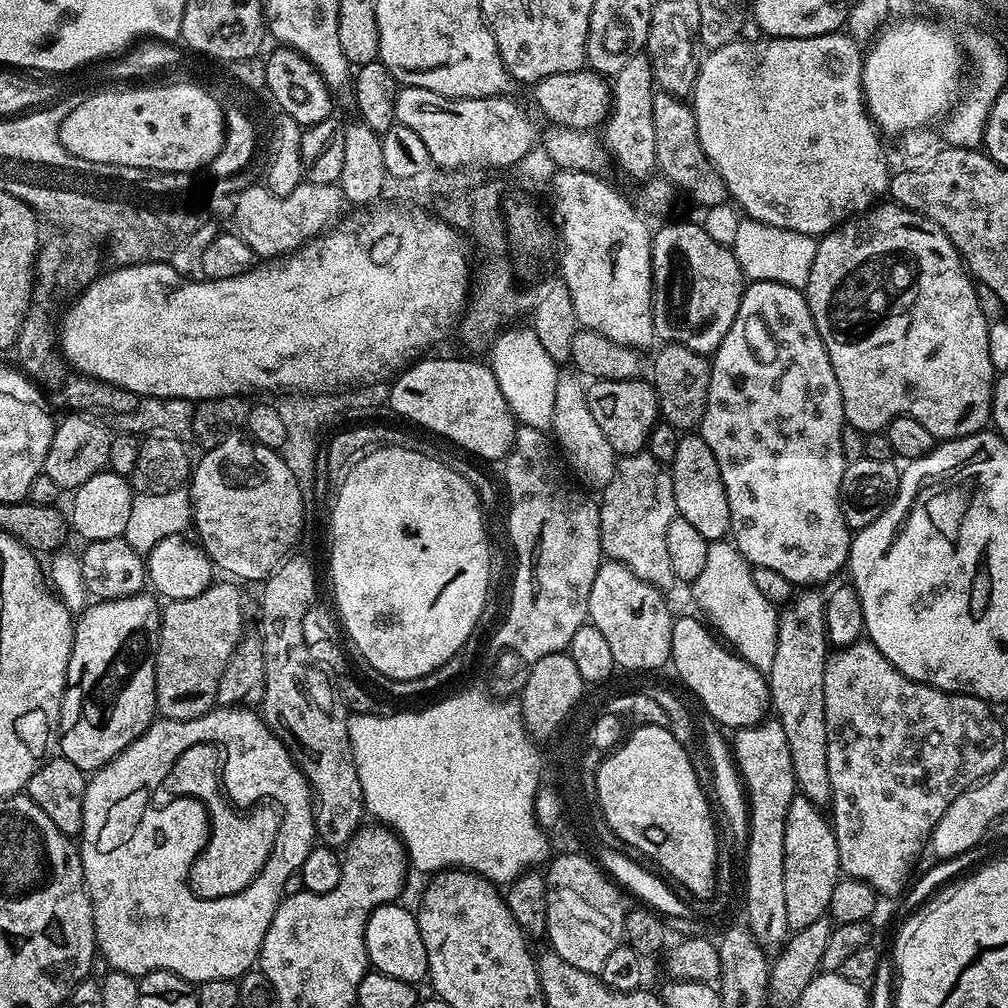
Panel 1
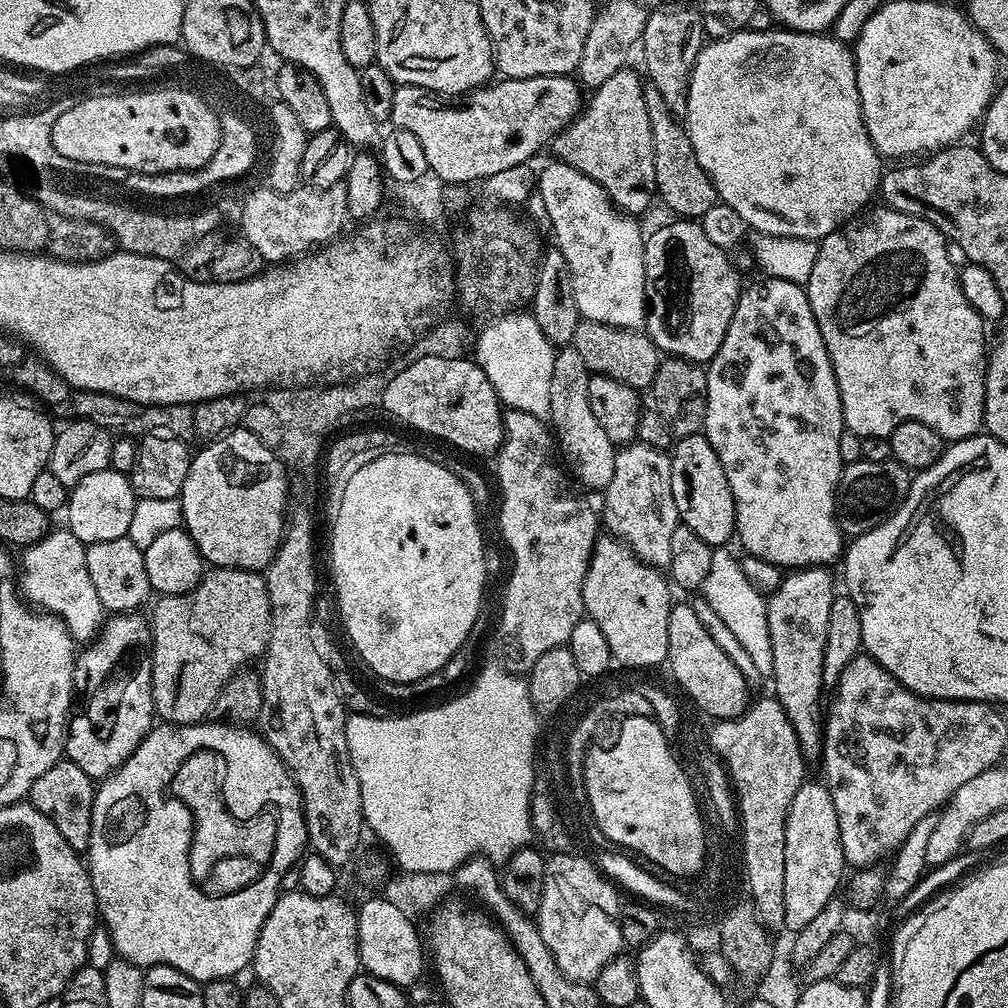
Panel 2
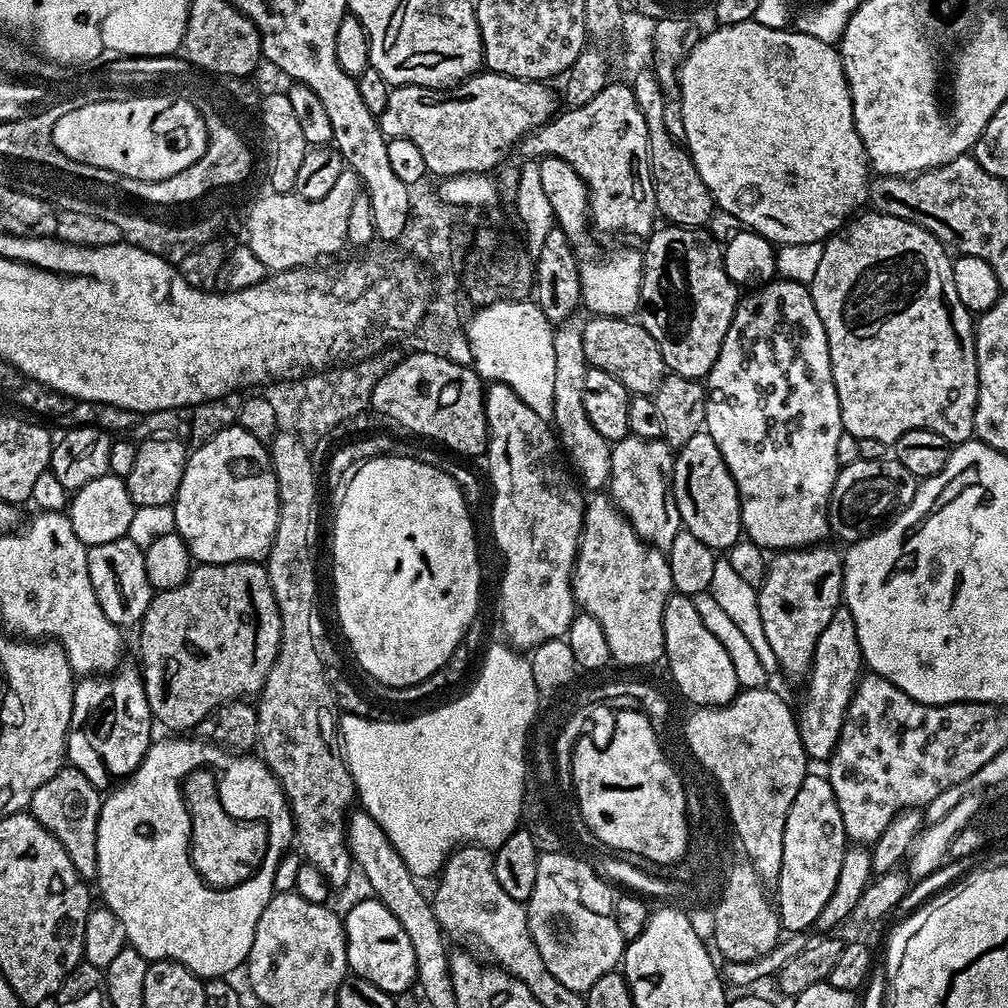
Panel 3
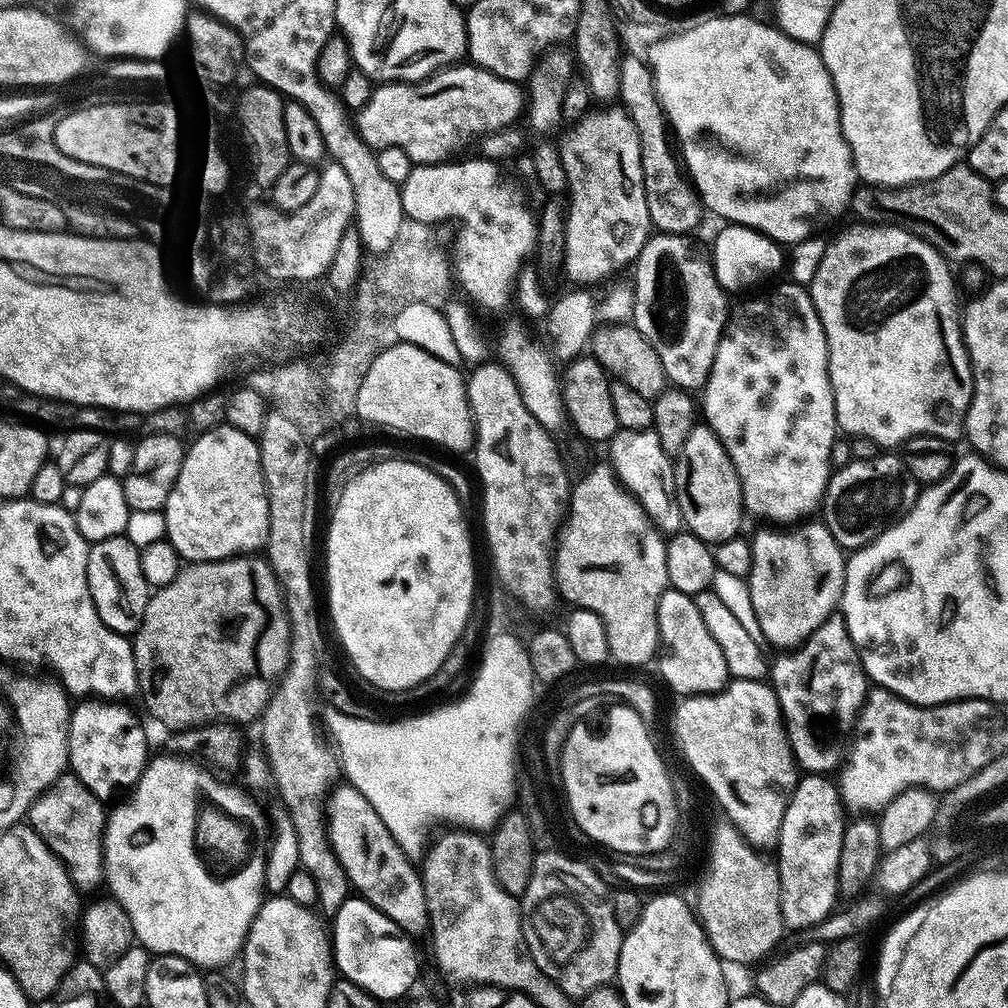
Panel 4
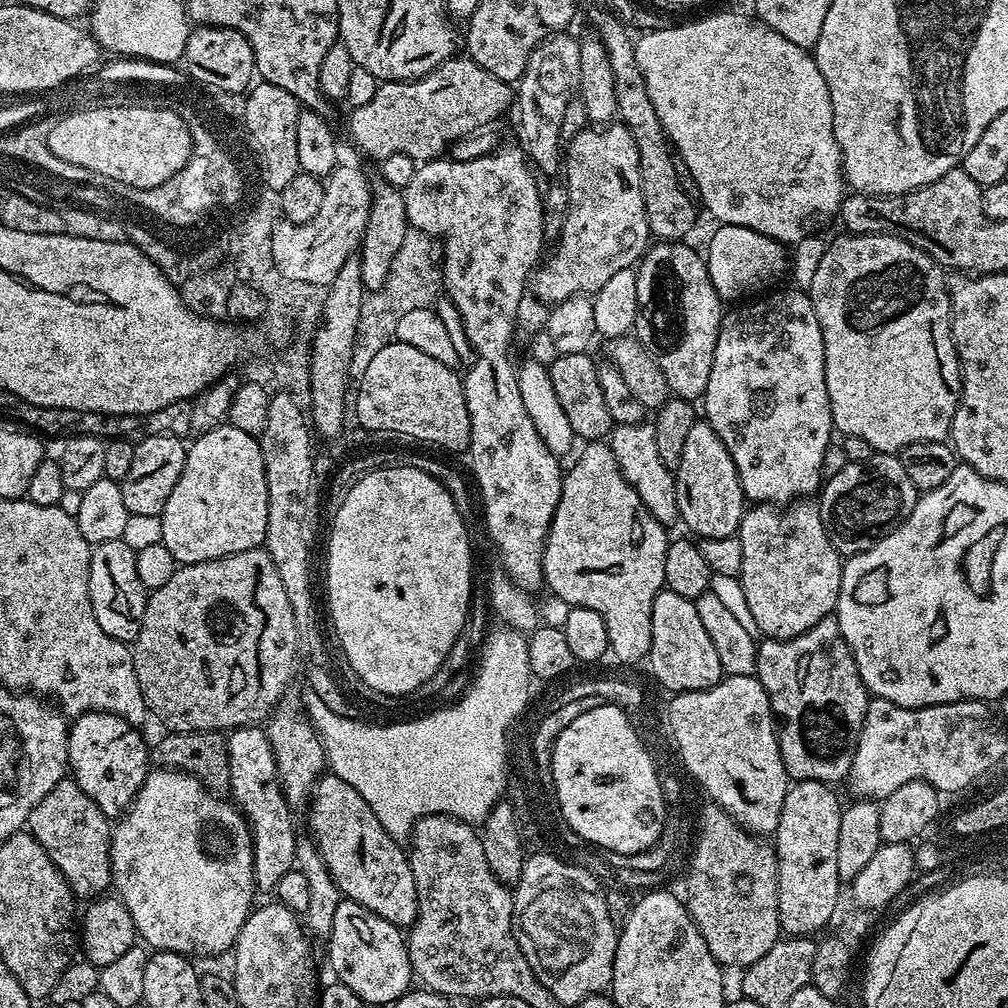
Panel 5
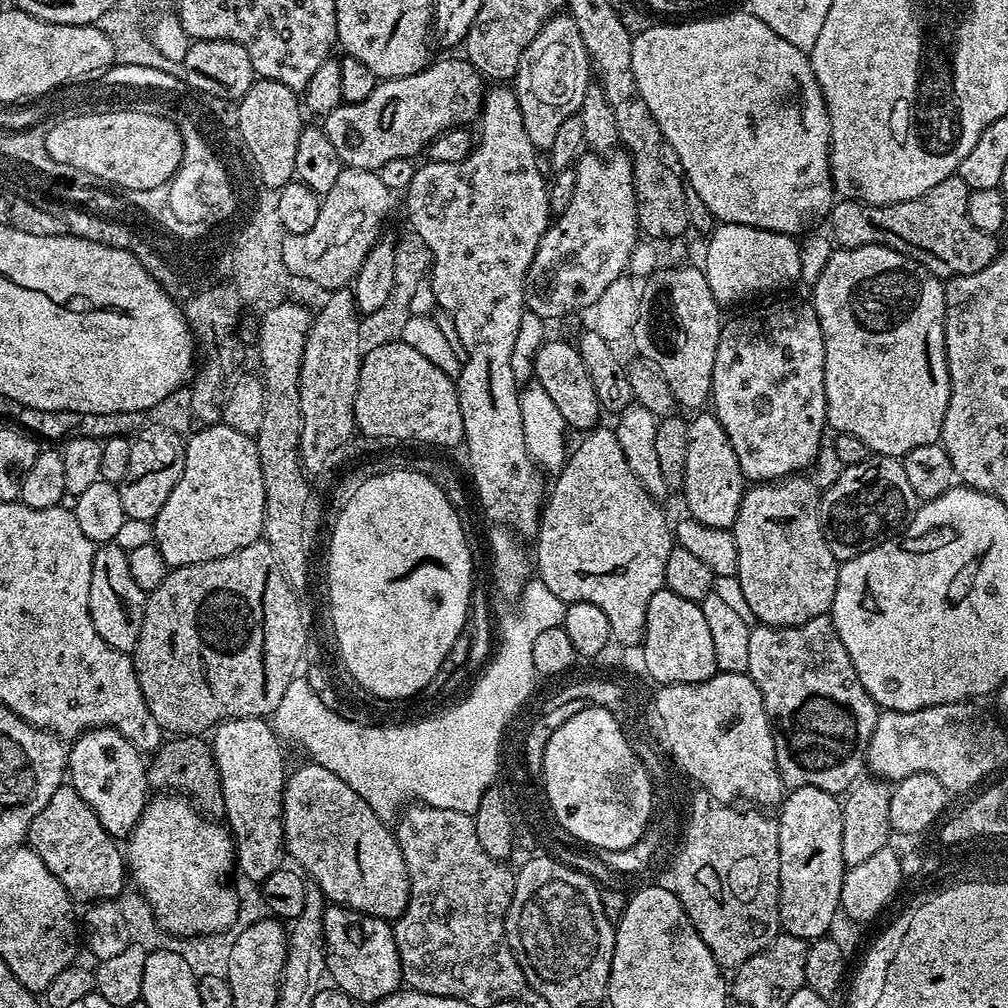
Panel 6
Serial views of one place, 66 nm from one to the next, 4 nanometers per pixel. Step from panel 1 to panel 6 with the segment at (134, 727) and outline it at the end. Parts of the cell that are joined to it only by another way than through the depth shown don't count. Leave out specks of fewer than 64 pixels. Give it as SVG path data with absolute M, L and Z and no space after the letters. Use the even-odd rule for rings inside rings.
M90 728L71 741L66 772L72 788L82 794L82 802L98 814L102 830L109 832L113 838L132 835L134 826L144 813L144 805L150 799L148 764L143 751L137 749L118 729Z

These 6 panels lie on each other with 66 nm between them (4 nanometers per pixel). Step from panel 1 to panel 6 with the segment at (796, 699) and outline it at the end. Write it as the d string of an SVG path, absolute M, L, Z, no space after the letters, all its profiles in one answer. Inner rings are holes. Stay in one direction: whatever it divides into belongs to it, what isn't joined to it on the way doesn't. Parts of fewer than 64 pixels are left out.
M793 474L775 482L760 482L745 491L736 523L730 531L738 542L735 577L742 586L746 606L750 606L759 623L772 628L789 628L832 611L840 564L826 542L824 529L820 527L820 497L816 483L804 474Z

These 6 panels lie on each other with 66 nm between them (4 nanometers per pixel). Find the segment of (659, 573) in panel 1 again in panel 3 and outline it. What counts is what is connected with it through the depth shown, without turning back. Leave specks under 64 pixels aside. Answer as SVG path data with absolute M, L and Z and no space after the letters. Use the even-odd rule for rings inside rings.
M627 435L623 440L617 440L611 445L612 473L610 479L610 499L620 513L630 522L630 526L653 548L667 550L670 542L682 531L678 506L672 493L672 462L673 449L664 443L663 439L643 440L634 435Z

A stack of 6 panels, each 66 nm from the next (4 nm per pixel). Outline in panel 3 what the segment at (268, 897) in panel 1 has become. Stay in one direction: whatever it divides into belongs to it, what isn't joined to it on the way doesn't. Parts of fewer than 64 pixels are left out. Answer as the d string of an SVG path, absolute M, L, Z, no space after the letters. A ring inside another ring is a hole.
M157 739L148 748L139 768L103 797L98 818L98 870L95 883L100 884L103 907L117 916L125 928L127 943L134 950L138 950L138 954L145 956L149 962L173 960L201 978L224 978L232 974L228 972L235 968L245 967L250 946L254 946L254 930L258 930L258 918L262 918L262 910L266 910L274 895L272 887L276 863L293 847L296 828L292 825L292 811L288 809L288 799L268 765L259 755L236 754L236 774L244 774L244 780L254 780L256 784L260 784L260 789L265 794L271 796L262 802L262 810L274 826L270 834L270 851L268 858L258 866L246 886L209 888L192 864L192 820L189 818L187 806L184 805L182 785L185 776L197 768L207 764L220 764L225 749L219 744L209 744L206 740L191 739Z

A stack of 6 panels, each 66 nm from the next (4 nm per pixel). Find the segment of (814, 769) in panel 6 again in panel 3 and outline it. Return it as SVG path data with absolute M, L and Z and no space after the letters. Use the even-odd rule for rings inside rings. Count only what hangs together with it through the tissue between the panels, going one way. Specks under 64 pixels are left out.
M847 606L836 608L834 610L834 618L830 618L826 630L822 630L822 634L818 638L818 646L814 650L812 666L808 669L806 677L808 693L805 694L804 701L801 702L800 708L798 704L796 725L800 727L802 746L806 750L809 761L827 761L829 757L831 757L832 751L836 749L836 743L838 742L840 731L846 718L846 710L850 706L852 693L856 691L857 683L862 675L863 664L864 655L858 642L858 626L854 626L854 614L850 614L850 610Z

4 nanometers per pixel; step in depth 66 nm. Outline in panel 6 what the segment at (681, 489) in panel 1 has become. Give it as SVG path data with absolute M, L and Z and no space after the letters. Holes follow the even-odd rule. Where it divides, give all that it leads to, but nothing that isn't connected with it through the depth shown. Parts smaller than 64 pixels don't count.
M700 410L693 416L688 426L688 472L682 489L687 515L706 526L731 529L746 491L738 454L734 454L734 446L730 446L730 438L715 414Z

